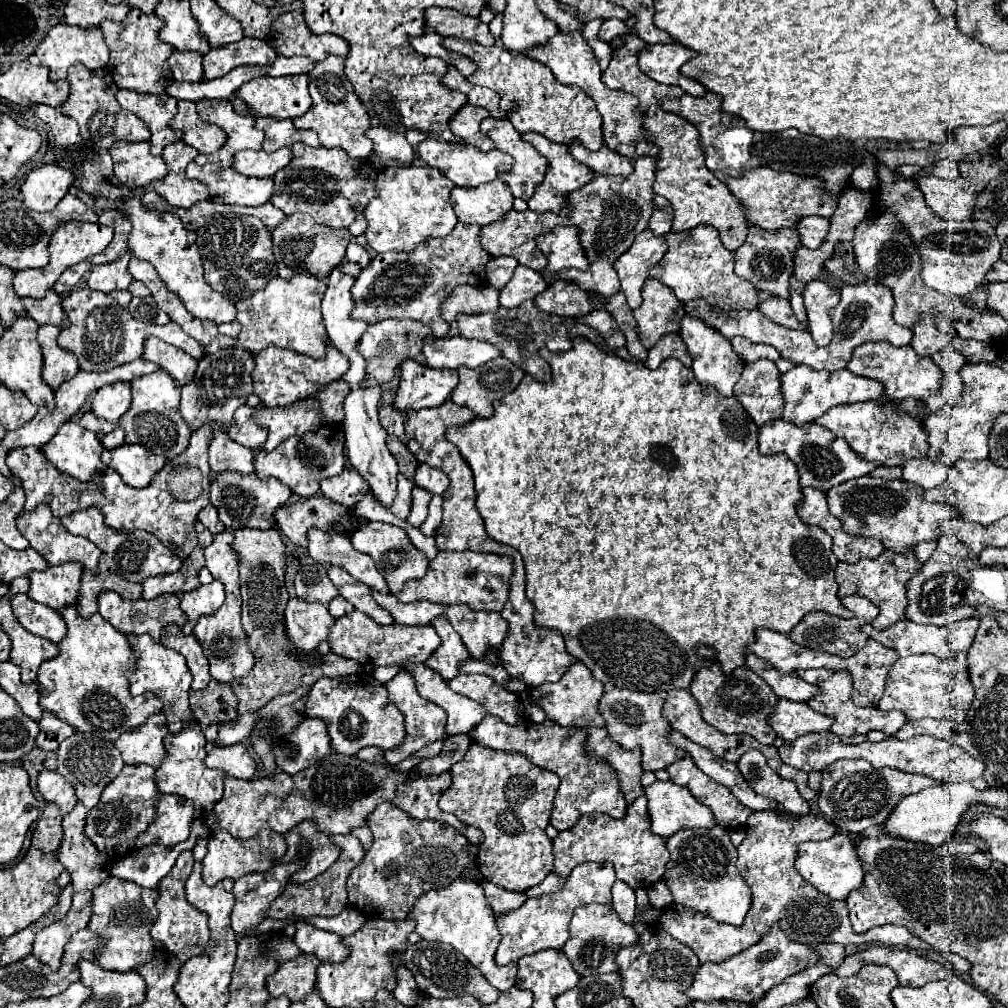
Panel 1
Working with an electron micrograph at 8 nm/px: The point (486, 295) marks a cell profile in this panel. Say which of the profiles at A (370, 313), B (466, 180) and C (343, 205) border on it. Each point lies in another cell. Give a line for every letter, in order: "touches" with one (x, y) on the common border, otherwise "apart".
A: touches (451, 295)
B: apart
C: apart

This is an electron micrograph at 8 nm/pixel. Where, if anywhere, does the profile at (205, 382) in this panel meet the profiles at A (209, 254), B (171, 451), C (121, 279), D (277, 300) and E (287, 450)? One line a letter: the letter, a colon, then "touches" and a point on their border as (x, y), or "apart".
A: apart
B: touches (181, 413)
C: apart
D: touches (245, 349)
E: apart

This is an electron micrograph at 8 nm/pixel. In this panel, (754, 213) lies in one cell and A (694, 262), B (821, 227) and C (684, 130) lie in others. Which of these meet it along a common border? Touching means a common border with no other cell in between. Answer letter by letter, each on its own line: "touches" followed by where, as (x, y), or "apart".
A: apart
B: touches (811, 215)
C: touches (733, 194)

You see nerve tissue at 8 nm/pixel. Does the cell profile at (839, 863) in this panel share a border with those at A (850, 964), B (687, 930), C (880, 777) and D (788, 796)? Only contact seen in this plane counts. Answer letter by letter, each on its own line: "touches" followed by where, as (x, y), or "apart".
A: apart
B: touches (807, 880)
C: touches (847, 832)
D: apart

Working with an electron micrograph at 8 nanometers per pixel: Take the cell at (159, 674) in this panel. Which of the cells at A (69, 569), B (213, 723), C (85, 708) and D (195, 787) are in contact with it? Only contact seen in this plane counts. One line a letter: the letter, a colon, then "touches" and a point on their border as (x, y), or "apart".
A: apart
B: touches (189, 706)
C: touches (132, 674)
D: touches (183, 728)

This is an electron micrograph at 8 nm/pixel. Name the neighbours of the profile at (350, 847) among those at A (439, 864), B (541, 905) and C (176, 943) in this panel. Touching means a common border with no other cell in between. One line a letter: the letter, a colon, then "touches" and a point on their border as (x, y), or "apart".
A: touches (349, 875)
B: apart
C: apart

